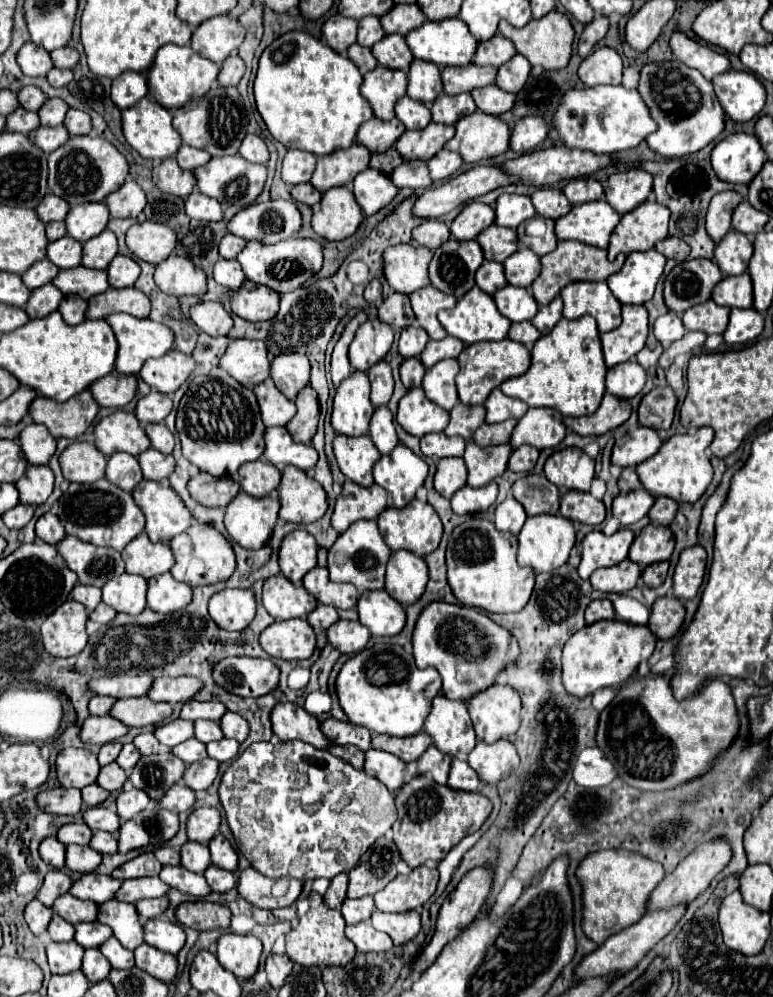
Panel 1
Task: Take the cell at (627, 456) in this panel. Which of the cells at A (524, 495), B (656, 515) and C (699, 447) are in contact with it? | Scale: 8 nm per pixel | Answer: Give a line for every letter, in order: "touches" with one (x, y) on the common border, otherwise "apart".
A: apart
B: apart
C: touches (651, 456)

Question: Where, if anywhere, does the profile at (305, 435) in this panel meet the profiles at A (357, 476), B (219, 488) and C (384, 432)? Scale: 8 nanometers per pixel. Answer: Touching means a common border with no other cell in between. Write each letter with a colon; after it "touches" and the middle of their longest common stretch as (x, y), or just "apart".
A: apart
B: apart
C: apart

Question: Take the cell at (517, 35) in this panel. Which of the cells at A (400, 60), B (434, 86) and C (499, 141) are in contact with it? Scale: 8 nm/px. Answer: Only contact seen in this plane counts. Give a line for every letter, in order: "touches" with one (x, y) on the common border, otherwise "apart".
A: apart
B: apart
C: apart

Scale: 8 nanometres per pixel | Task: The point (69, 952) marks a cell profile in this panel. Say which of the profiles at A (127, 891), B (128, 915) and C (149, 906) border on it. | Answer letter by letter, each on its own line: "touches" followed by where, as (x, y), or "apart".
A: apart
B: apart
C: apart

